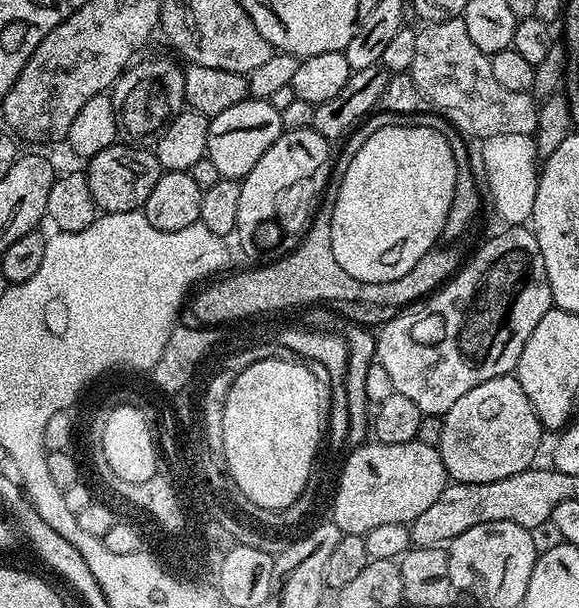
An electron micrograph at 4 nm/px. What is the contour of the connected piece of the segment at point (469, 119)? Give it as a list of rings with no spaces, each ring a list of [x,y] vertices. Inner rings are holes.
[[[462,17],[431,21],[418,28],[417,54],[409,74],[430,106],[471,139],[482,141],[509,133],[534,136],[538,129],[540,104],[535,95],[505,89],[494,79],[491,56],[473,45]]]

